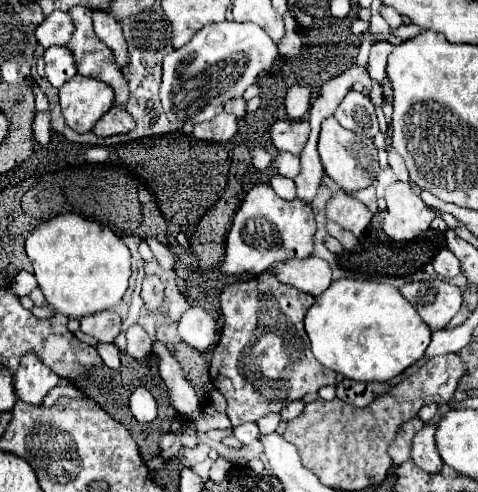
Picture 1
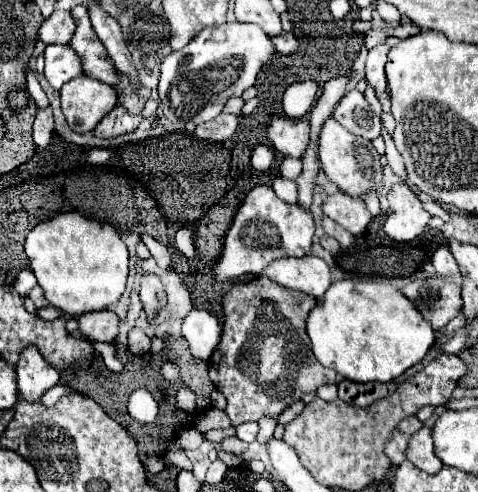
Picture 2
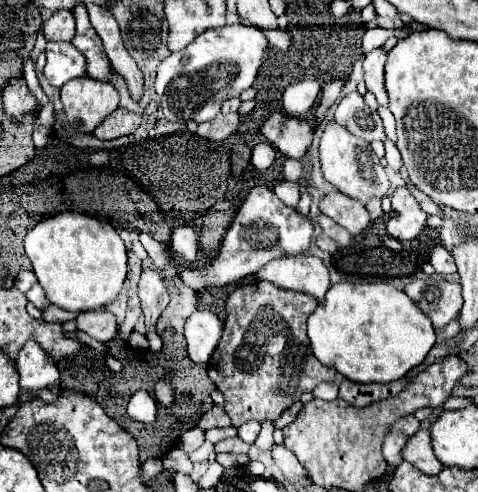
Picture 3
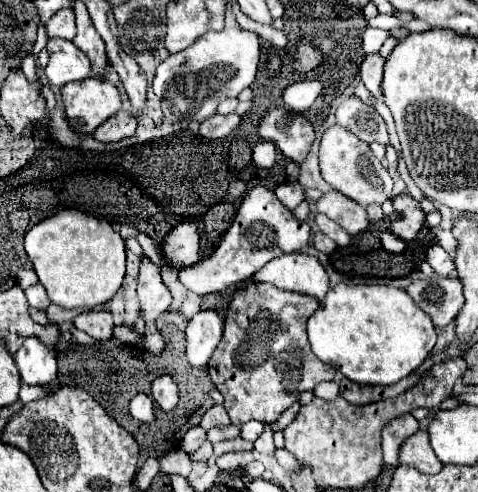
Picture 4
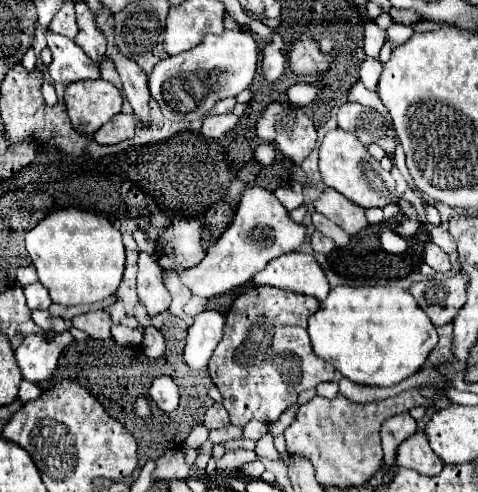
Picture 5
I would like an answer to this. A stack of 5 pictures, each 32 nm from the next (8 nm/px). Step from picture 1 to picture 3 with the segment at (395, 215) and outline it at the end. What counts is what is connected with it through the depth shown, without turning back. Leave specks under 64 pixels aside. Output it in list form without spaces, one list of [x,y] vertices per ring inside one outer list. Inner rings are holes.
[[[400,186],[390,194],[392,216],[386,222],[386,232],[400,240],[414,240],[426,226],[428,214],[420,208],[418,200],[410,194],[408,186]]]

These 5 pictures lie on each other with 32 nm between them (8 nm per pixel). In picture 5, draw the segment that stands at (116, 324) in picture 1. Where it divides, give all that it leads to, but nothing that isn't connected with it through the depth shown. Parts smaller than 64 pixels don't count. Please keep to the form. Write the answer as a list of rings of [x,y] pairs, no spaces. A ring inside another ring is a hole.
[[[96,310],[96,312],[86,312],[86,314],[78,314],[72,318],[74,328],[90,334],[92,338],[110,338],[110,326],[112,326],[112,318],[108,312],[104,310]]]

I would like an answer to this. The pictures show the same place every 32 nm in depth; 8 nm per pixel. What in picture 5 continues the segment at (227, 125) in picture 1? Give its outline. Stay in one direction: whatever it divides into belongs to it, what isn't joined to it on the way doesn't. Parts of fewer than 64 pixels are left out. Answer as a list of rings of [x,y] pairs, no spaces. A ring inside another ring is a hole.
[[[224,114],[224,116],[208,116],[202,124],[202,136],[206,138],[220,138],[226,132],[230,132],[238,122],[236,114]]]

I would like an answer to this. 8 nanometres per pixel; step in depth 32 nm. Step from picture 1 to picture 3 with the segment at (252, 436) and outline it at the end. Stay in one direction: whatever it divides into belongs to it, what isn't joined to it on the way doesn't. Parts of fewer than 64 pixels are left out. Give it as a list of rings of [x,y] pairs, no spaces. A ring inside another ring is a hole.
[[[246,422],[238,428],[238,436],[244,442],[254,443],[254,438],[260,433],[260,422]]]

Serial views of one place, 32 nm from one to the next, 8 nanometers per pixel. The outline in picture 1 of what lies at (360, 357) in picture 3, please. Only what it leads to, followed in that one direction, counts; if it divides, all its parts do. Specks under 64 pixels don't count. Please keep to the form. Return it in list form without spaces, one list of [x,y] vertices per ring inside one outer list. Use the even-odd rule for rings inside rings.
[[[352,278],[334,280],[328,290],[316,296],[312,308],[308,308],[304,316],[304,326],[310,338],[310,350],[322,366],[334,370],[344,378],[362,382],[370,380],[386,382],[402,374],[408,366],[412,366],[422,358],[426,346],[430,344],[430,334],[432,334],[418,316],[418,312],[412,308],[412,304],[398,292],[398,288],[384,282],[352,280]]]

